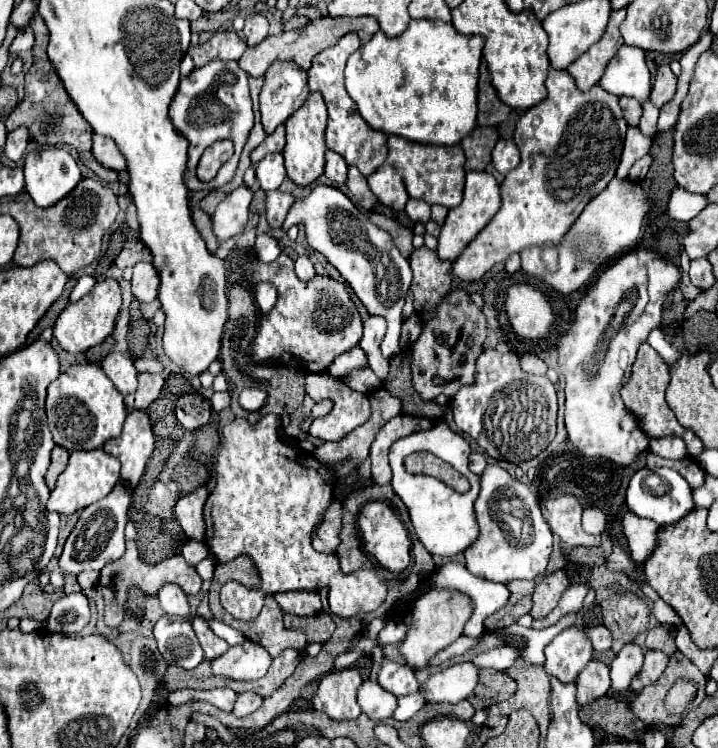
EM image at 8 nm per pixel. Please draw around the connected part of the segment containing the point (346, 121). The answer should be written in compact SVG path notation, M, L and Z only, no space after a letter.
M348 33L344 35L334 47L324 49L322 53L318 53L318 57L312 61L312 67L308 69L308 85L310 91L320 91L326 107L328 107L328 127L326 127L326 147L330 151L340 153L348 165L354 165L360 169L360 173L364 177L372 175L384 161L388 155L386 149L386 135L380 131L374 131L366 125L366 121L360 117L356 103L348 97L348 91L344 87L344 65L348 61L348 57L360 47L360 39L356 33Z

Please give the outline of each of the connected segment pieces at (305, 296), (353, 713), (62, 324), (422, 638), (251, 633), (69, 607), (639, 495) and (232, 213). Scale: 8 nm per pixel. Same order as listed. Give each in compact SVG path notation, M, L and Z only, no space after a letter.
M280 253L272 263L262 263L258 259L242 261L240 269L244 271L244 279L250 287L270 283L278 291L276 305L258 321L258 331L252 339L252 349L248 351L252 365L280 365L282 361L288 369L324 373L340 353L350 351L360 343L362 321L350 299L348 285L324 275L316 275L314 281L300 281L294 273L294 261L284 253Z
M356 669L332 671L322 677L318 691L312 697L312 705L316 711L322 711L336 721L356 719L360 715L360 707L356 703L356 691L360 685L362 677Z
M100 279L88 295L84 295L76 303L68 303L68 307L60 313L54 325L54 339L68 353L84 353L90 347L102 343L114 331L114 321L120 307L122 307L122 295L120 295L118 281Z
M430 589L424 595L420 595L414 603L412 623L408 627L408 633L406 633L404 641L400 641L400 645L398 645L398 651L404 657L404 665L408 665L414 671L430 667L430 659L462 635L464 623L468 621L470 613L472 613L472 605L462 593Z
M268 595L268 597L264 597L262 613L254 621L244 623L244 621L232 619L230 621L230 627L242 631L250 641L266 647L266 651L272 657L280 655L284 649L302 651L306 647L304 633L302 631L284 629L282 615L284 613L280 613L280 607L278 607L274 595Z
M72 593L58 599L48 617L52 633L80 633L90 621L90 605L84 593Z
M644 467L644 469L640 469L632 475L632 479L628 483L628 491L626 491L626 505L638 517L652 519L658 525L676 523L684 515L688 515L688 511L694 509L692 489L688 491L688 483L678 471L672 471L672 469L654 469L654 471L650 471L648 467Z
M242 183L238 189L228 193L224 201L216 207L212 215L212 223L214 223L214 233L220 241L226 241L232 235L238 235L244 231L252 195L254 191Z

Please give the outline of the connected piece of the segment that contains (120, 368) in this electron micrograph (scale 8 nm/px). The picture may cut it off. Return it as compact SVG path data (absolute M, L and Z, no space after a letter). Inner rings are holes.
M110 353L102 359L102 369L104 373L108 375L108 379L114 381L114 387L122 393L122 395L128 395L128 393L134 393L136 391L136 367L134 367L134 359L130 355L124 355L124 353Z

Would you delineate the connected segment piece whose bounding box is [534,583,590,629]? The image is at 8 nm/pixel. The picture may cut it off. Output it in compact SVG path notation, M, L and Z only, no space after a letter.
M588 583L570 585L568 591L566 591L566 593L562 595L562 599L558 601L558 605L550 611L550 615L534 623L534 629L550 627L550 625L554 625L562 615L566 615L566 613L570 613L570 611L578 611L578 609L582 607L582 601L584 601L584 597L588 595L588 591L590 591L590 585L588 585Z

